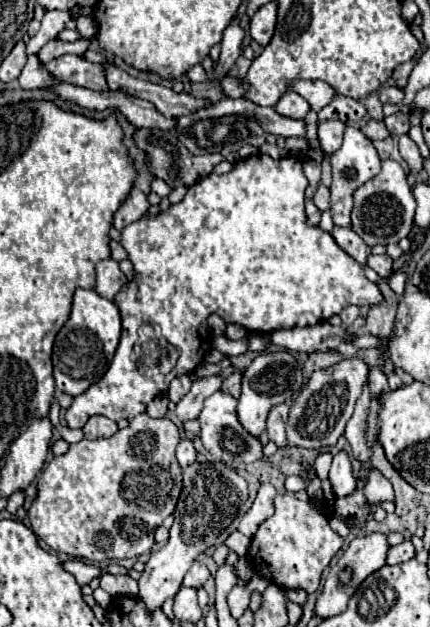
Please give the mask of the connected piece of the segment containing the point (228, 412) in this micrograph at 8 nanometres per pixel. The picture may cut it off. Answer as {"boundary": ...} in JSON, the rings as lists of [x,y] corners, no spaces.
{"boundary":[[[215,392],[211,394],[207,400],[205,400],[205,406],[199,414],[199,424],[201,424],[201,434],[199,438],[203,440],[203,446],[207,448],[207,452],[225,462],[225,464],[235,464],[235,462],[243,462],[243,464],[249,464],[249,462],[255,462],[257,458],[261,458],[261,442],[259,438],[253,438],[237,420],[237,414],[235,414],[235,408],[237,408],[237,402],[231,394],[223,394],[223,392]]]}

